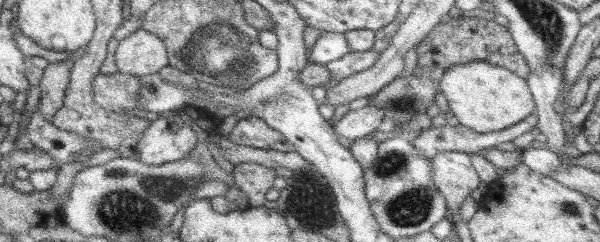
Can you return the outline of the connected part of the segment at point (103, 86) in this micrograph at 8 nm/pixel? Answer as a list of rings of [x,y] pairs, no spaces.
[[[99,73],[91,83],[91,98],[100,108],[121,114],[137,109],[140,85],[137,77]]]

